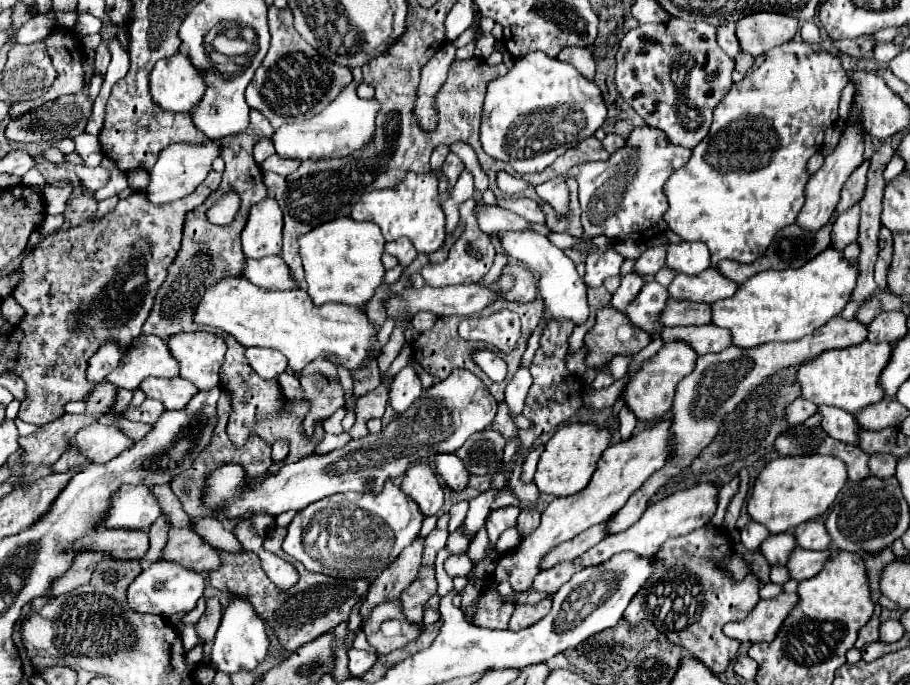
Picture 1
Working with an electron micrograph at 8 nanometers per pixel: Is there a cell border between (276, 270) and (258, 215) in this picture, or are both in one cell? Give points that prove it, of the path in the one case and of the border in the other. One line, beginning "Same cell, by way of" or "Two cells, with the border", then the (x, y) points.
Two cells, with the border (246, 258), (261, 259), (267, 256), (280, 255)

